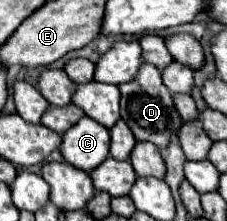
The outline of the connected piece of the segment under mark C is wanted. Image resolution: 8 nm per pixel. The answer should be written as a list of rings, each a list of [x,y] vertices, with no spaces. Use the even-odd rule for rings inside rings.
[[[82,117],[72,129],[62,135],[60,145],[66,163],[90,173],[108,157],[110,133],[104,125],[90,117]]]

